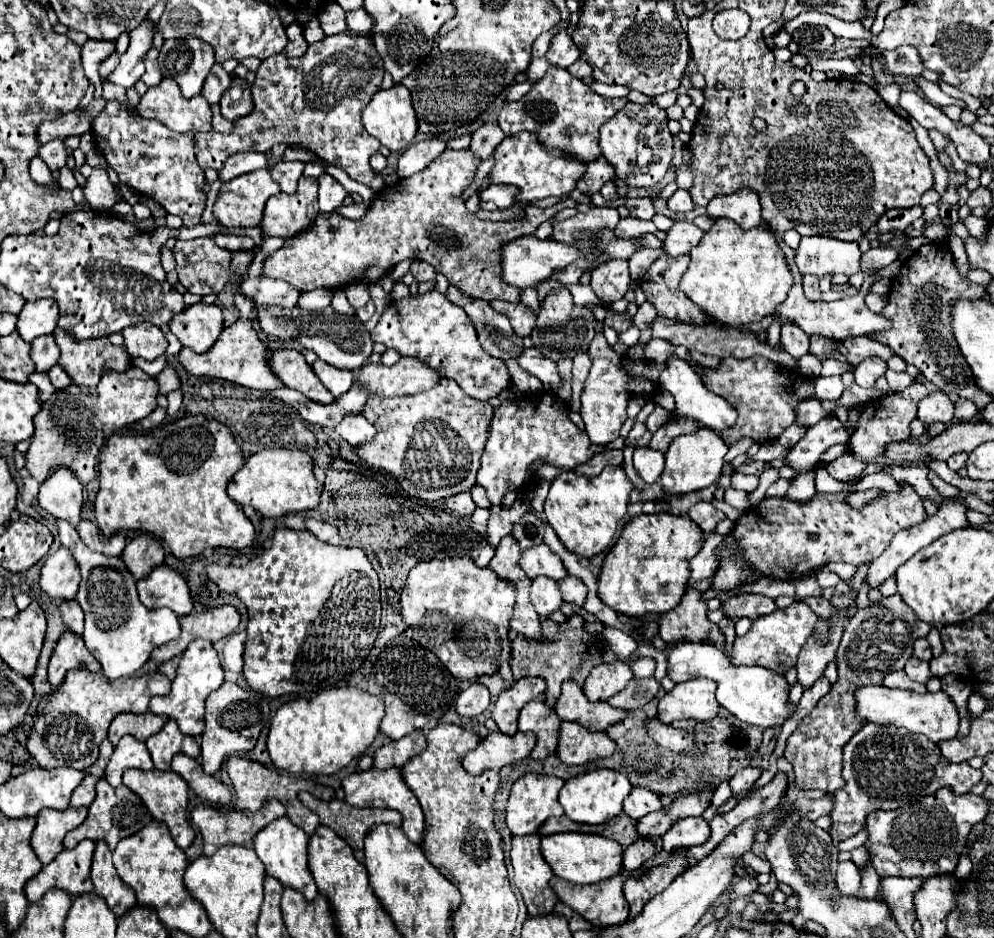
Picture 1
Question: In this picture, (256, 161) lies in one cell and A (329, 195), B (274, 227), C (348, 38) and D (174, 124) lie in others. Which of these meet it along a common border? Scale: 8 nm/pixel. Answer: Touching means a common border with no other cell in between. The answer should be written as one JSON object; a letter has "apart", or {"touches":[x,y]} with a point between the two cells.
{"A":"apart","B":"apart","C":{"touches":[238,153]},"D":"apart"}

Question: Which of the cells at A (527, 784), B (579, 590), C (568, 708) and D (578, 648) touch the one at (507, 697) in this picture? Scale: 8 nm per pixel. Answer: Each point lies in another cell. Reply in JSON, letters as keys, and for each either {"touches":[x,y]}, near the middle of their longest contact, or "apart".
{"A":"apart","B":"apart","C":"apart","D":{"touches":[535,676]}}

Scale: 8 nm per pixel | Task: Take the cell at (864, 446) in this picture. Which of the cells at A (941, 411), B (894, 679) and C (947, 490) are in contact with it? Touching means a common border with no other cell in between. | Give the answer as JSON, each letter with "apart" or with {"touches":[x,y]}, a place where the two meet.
{"A":{"touches":[918,402]},"B":"apart","C":"apart"}

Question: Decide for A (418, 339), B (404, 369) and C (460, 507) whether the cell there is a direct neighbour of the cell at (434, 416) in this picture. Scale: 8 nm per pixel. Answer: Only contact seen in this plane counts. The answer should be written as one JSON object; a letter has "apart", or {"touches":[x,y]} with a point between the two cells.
{"A":{"touches":[463,389]},"B":{"touches":[407,393]},"C":{"touches":[457,493]}}

